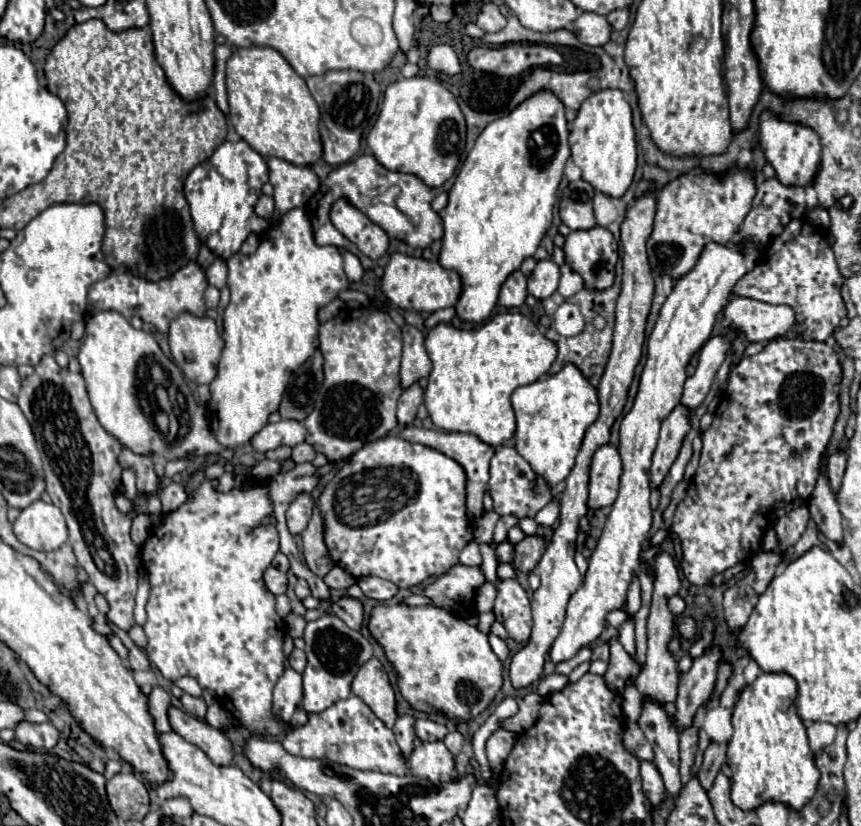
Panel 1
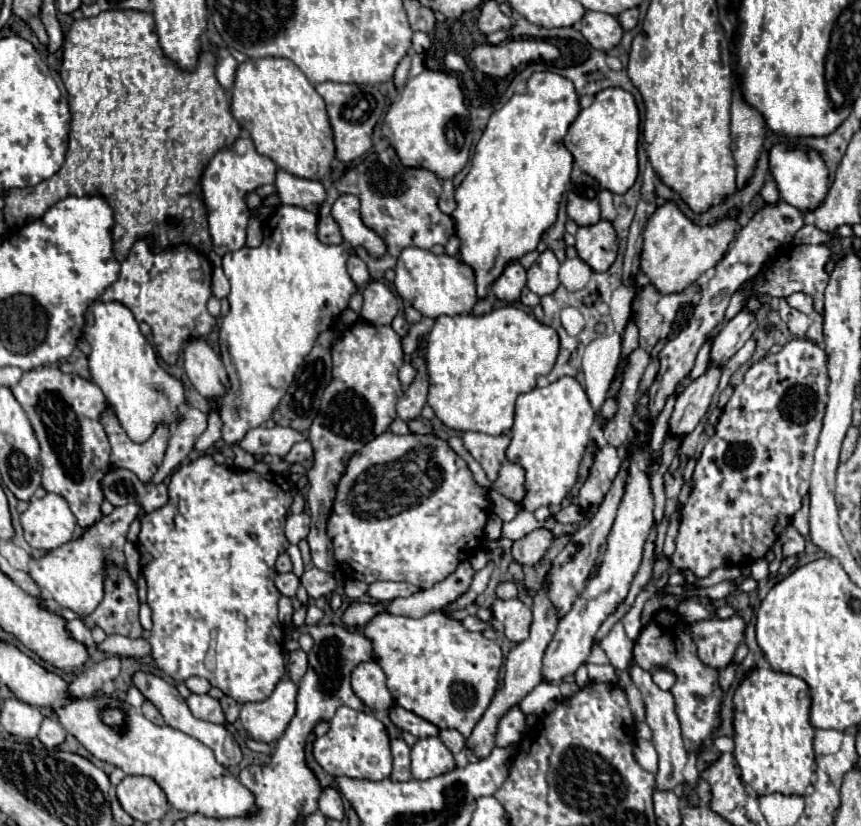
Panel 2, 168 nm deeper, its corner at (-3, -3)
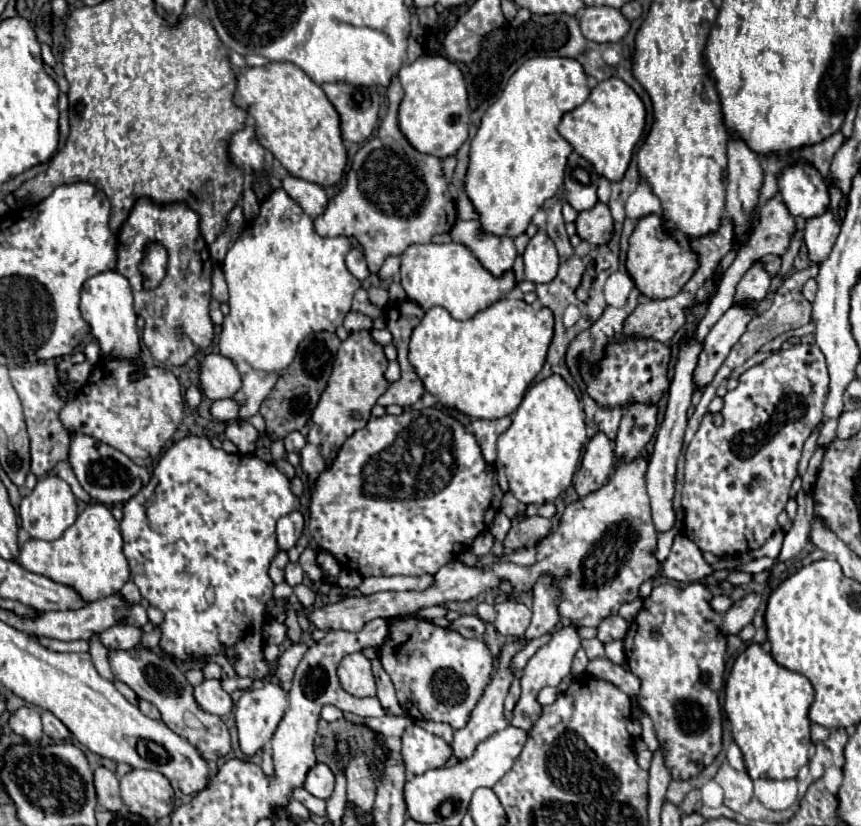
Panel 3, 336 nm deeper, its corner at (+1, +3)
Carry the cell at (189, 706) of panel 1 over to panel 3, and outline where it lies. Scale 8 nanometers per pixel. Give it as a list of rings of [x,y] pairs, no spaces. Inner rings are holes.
[[[206,679],[202,681],[196,689],[194,689],[194,697],[198,701],[198,705],[214,715],[228,715],[234,707],[234,701],[230,697],[230,693],[226,693],[220,685],[220,679]]]

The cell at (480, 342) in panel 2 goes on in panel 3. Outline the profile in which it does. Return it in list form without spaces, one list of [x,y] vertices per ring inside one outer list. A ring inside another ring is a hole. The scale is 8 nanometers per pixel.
[[[502,297],[468,321],[454,319],[444,307],[432,307],[412,329],[408,361],[442,405],[474,419],[500,419],[512,415],[528,385],[544,365],[554,333],[548,307],[534,309],[526,301]]]

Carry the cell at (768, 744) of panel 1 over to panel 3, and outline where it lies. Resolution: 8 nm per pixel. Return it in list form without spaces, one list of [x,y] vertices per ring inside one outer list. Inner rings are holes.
[[[750,643],[736,657],[726,679],[724,709],[752,779],[794,779],[798,769],[808,763],[808,747],[812,743],[808,709],[812,701],[812,683],[804,675],[780,667],[772,655],[764,651],[762,643]]]

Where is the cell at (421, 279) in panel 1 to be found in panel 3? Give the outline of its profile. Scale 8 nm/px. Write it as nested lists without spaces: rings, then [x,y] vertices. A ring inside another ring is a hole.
[[[454,241],[444,245],[410,245],[402,253],[400,277],[410,301],[416,301],[424,311],[440,305],[448,309],[448,313],[458,321],[472,319],[476,313],[488,309],[492,303],[502,299],[516,287],[514,269],[496,277],[480,265],[476,255],[466,245]]]

